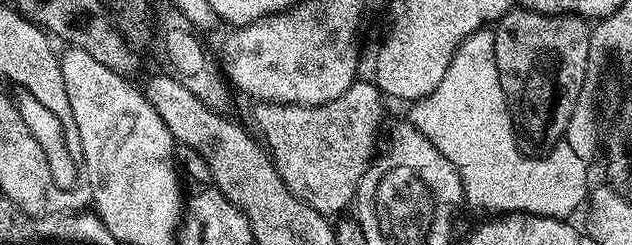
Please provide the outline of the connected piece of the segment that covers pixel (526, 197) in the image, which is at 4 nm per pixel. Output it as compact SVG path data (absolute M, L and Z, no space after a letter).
M492 28L475 30L453 53L443 79L439 79L439 87L435 87L431 95L412 102L408 109L407 120L423 135L427 135L427 139L431 139L431 143L435 143L435 147L439 147L439 151L443 151L443 155L451 159L455 171L459 171L466 206L486 209L489 215L530 213L540 217L569 219L577 208L581 209L586 204L591 190L590 166L583 159L579 159L579 155L575 155L569 145L558 143L548 150L547 155L526 155L523 152L517 131L513 128L511 106L501 86L499 67L495 67L495 39Z

